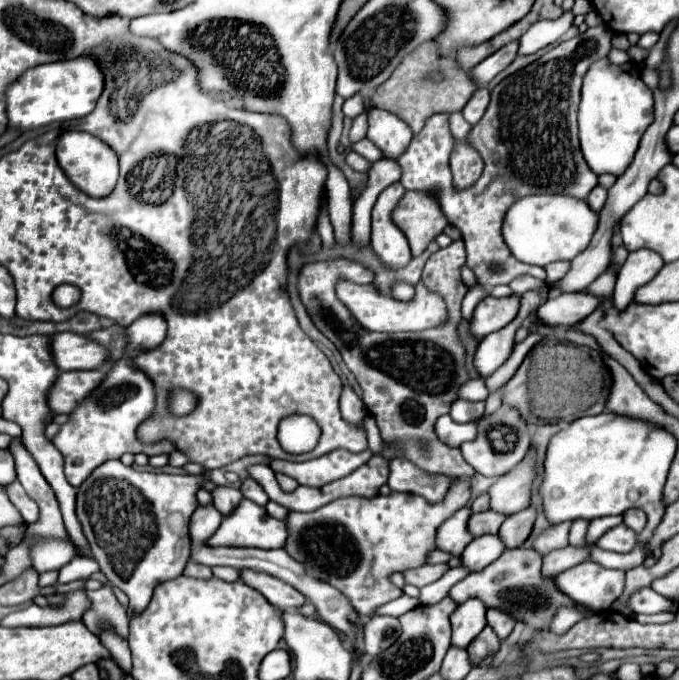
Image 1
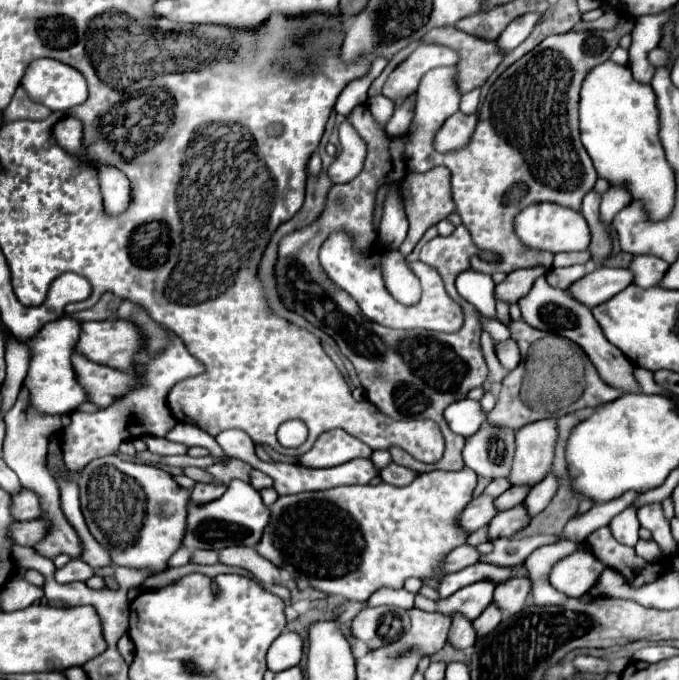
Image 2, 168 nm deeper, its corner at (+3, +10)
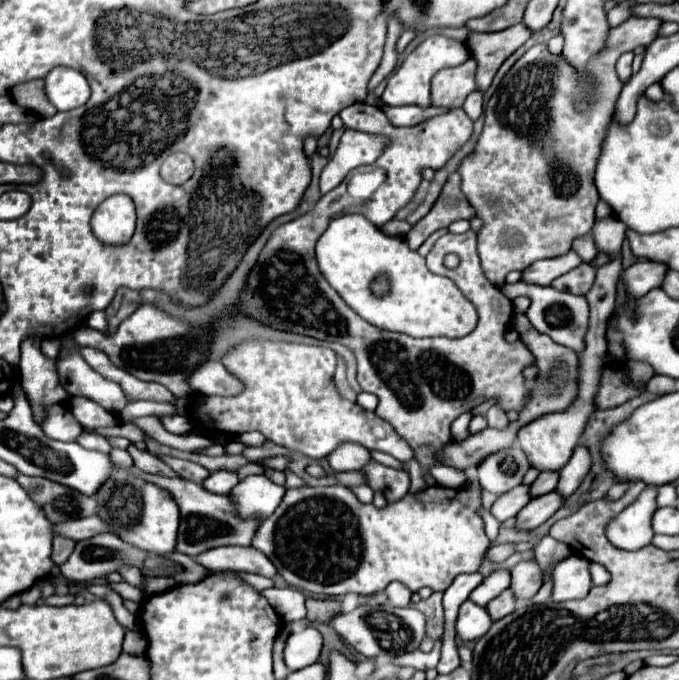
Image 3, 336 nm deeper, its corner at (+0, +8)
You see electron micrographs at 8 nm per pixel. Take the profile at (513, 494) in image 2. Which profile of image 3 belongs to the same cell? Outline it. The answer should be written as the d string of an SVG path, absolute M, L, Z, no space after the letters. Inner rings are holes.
M541 472L537 476L537 480L529 486L529 494L531 498L537 498L537 496L543 496L547 492L551 492L555 488L555 482L557 482L557 474L551 474L551 472Z

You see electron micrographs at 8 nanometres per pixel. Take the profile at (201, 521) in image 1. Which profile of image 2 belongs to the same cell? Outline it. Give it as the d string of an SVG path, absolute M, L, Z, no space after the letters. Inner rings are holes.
M198 482L198 484L192 488L190 500L192 500L194 504L206 504L206 502L210 502L210 500L220 498L224 492L226 492L226 484L220 484L220 482L218 482L218 484L216 484L216 482L204 484L204 482Z

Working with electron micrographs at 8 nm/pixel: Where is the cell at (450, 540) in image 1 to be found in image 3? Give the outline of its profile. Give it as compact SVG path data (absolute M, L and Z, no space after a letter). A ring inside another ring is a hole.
M517 486L517 488L513 488L513 490L509 490L509 492L501 494L501 496L497 496L497 500L491 506L491 514L499 522L503 522L507 518L513 518L529 500L531 498L527 494L527 486Z

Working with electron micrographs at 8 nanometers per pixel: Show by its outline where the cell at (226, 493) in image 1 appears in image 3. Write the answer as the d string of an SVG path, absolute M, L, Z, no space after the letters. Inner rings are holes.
M161 456L161 458L163 458L163 462L167 462L177 472L179 478L185 478L185 480L201 484L209 476L209 472L203 466L199 466L199 464L193 464L193 462L187 462L187 460L179 460L179 458L171 458L171 456Z

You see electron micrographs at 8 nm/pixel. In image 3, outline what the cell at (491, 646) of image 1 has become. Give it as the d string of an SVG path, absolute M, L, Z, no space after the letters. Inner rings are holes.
M503 590L497 598L493 598L489 604L487 604L487 612L491 616L493 622L501 620L503 616L511 614L515 610L515 598L511 594L511 590Z

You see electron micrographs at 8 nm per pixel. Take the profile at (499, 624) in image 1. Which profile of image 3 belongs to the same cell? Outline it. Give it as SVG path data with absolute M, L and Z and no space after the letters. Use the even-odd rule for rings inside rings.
M535 560L529 562L519 562L513 570L511 570L511 590L515 594L517 600L531 600L537 590L543 584L543 574L539 570L539 566L535 564Z

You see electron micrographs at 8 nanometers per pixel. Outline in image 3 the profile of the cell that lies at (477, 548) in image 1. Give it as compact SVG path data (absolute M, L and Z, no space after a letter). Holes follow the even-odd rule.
M555 492L533 498L525 508L521 508L517 512L515 530L533 530L533 528L541 526L547 518L551 518L559 510L561 504L563 504L563 498Z

